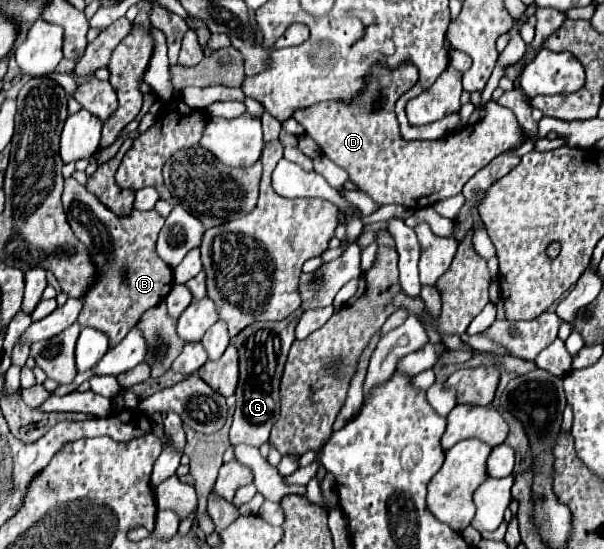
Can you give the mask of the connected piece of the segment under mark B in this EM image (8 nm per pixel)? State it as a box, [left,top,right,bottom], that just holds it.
[62,177,172,347]

